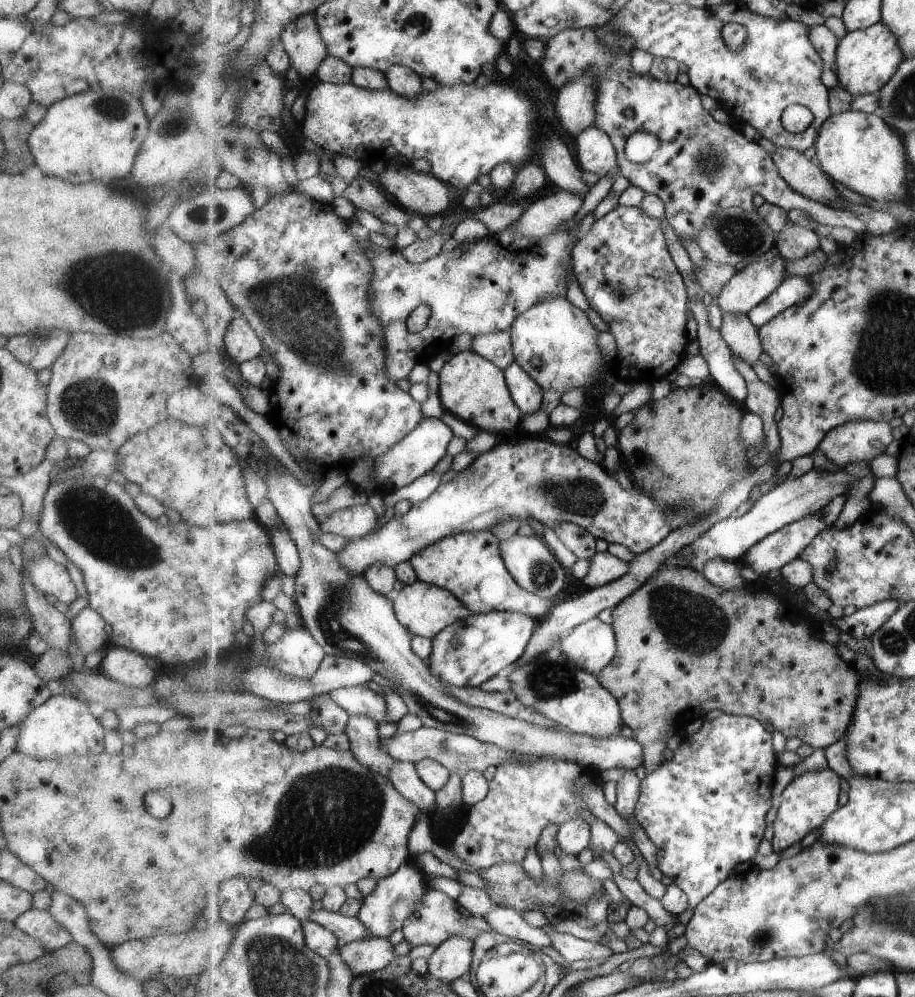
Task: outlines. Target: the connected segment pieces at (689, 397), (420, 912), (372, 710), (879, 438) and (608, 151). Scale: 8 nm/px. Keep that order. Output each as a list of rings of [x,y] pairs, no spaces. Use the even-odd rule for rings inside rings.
[[[714,383],[703,384],[696,387],[687,388],[674,388],[671,392],[662,400],[653,400],[649,404],[645,404],[643,408],[639,408],[636,412],[635,420],[632,424],[629,424],[623,431],[617,431],[617,446],[622,454],[625,464],[629,464],[629,471],[633,474],[643,474],[643,476],[633,476],[635,480],[632,483],[641,486],[650,498],[655,498],[658,504],[661,504],[665,508],[665,512],[672,517],[674,522],[674,528],[678,528],[683,524],[693,524],[695,520],[699,520],[701,516],[709,514],[715,506],[717,506],[717,498],[733,484],[733,482],[739,482],[743,478],[747,478],[749,474],[752,474],[753,468],[750,466],[750,458],[747,450],[747,444],[741,440],[741,424],[745,416],[746,409],[743,405],[737,404],[729,396],[722,392],[722,390]]]
[[[430,888],[423,894],[423,899],[419,900],[417,910],[407,920],[405,927],[402,929],[405,939],[411,942],[413,946],[431,945],[435,946],[435,948],[453,936],[463,936],[475,941],[477,934],[490,931],[491,927],[484,917],[466,913],[458,900],[453,900],[445,892]]]
[[[366,686],[359,688],[336,689],[328,694],[348,715],[365,714],[375,718],[377,723],[387,723],[387,702],[381,694],[368,690]]]
[[[850,421],[833,428],[830,435],[819,446],[819,454],[829,460],[833,465],[844,470],[850,463],[859,461],[873,461],[877,456],[886,453],[889,444],[894,440],[894,429],[889,422],[884,421]]]
[[[592,125],[576,137],[578,164],[583,171],[593,172],[600,179],[619,176],[619,160],[609,134]]]

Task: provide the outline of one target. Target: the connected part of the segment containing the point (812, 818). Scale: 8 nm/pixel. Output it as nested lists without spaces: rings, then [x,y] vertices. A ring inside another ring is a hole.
[[[831,768],[821,772],[805,772],[789,784],[780,799],[777,819],[774,823],[774,838],[771,840],[772,852],[780,853],[805,839],[813,830],[821,828],[827,818],[839,810],[841,795],[841,776]]]

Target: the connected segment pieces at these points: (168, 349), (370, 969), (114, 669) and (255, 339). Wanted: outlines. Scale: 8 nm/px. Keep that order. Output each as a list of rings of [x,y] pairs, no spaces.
[[[165,332],[154,338],[133,339],[96,333],[71,333],[65,350],[50,368],[46,388],[46,416],[57,437],[83,442],[89,451],[116,452],[117,448],[139,432],[168,418],[166,401],[177,390],[197,382],[192,375],[192,356],[187,355]]]
[[[371,935],[370,938],[351,942],[340,950],[343,962],[349,966],[355,979],[387,968],[396,958],[393,947],[388,937]]]
[[[122,647],[109,648],[104,652],[97,669],[105,677],[129,688],[145,688],[155,681],[155,672],[147,666],[146,658]]]
[[[242,315],[229,324],[225,344],[227,356],[239,364],[259,357],[265,348],[255,328]]]

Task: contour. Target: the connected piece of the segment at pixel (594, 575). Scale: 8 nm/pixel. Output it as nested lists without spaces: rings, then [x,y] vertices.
[[[607,551],[599,552],[594,558],[591,558],[590,562],[589,574],[582,579],[582,583],[588,589],[610,584],[625,576],[631,569],[629,562],[621,560]]]

